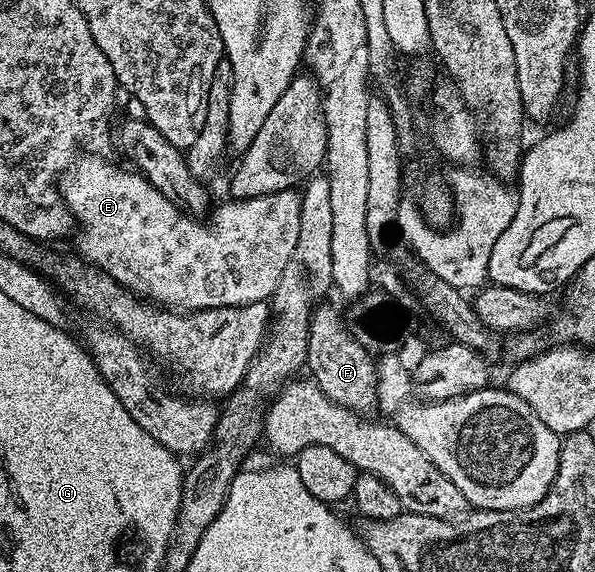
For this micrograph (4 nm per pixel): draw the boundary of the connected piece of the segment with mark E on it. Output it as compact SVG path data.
M101 155L78 156L59 181L61 197L72 211L76 225L76 252L84 261L111 275L115 283L136 297L174 311L239 307L272 298L287 263L293 258L295 243L299 243L301 194L296 188L226 200L226 205L219 206L212 214L214 225L204 225L204 220L191 217L176 207L141 209L143 178L140 172L116 169L105 160L109 159Z

